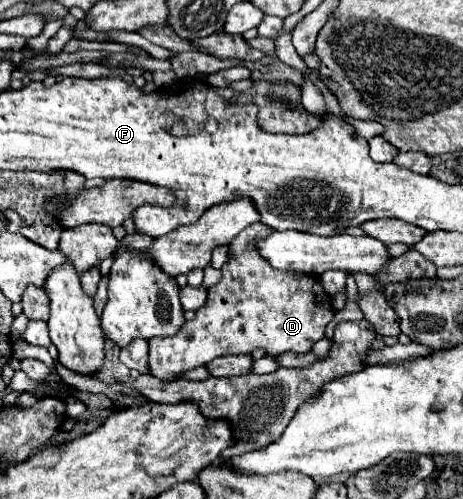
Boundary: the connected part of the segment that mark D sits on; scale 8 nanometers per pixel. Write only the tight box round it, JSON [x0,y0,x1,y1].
[149,223,335,381]

